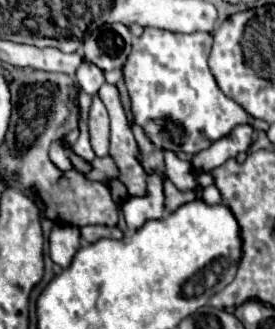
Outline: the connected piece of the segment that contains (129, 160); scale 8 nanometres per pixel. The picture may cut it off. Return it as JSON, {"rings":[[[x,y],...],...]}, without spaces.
{"rings":[[[103,84],[97,94],[103,104],[107,106],[109,118],[111,118],[111,144],[109,144],[109,156],[115,160],[119,170],[119,180],[127,186],[129,194],[145,194],[145,180],[147,174],[141,168],[137,160],[137,142],[133,138],[133,132],[127,124],[127,116],[123,112],[123,106],[119,102],[119,92],[111,84]]]}

